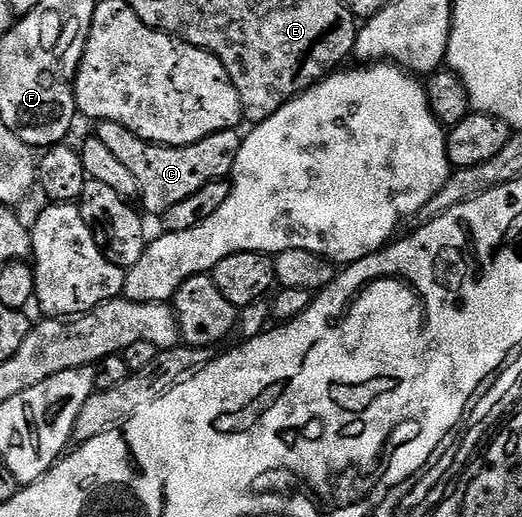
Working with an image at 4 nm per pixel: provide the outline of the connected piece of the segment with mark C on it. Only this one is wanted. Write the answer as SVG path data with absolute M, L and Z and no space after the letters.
M112 121L98 122L97 135L101 143L105 143L105 147L109 147L116 159L121 159L121 163L125 163L125 167L129 167L129 172L137 178L138 200L143 201L142 208L148 214L156 215L167 213L169 207L177 207L181 199L189 199L189 195L193 195L193 191L201 191L205 183L230 178L237 163L237 151L241 151L243 142L239 129L226 129L185 147L154 145L129 131L129 127Z

